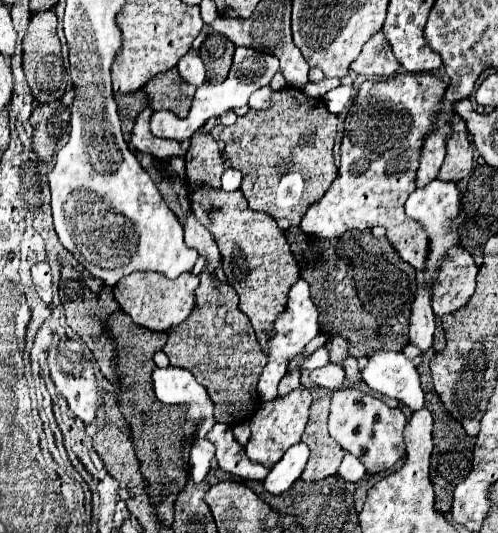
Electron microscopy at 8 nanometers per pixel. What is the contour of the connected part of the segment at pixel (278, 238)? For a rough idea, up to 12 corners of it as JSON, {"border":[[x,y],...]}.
{"border":[[192,188],[228,284],[268,354],[300,268],[241,190]]}

